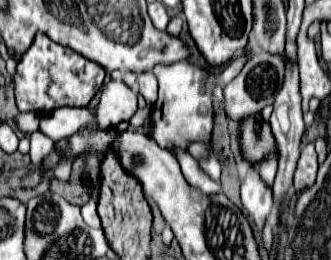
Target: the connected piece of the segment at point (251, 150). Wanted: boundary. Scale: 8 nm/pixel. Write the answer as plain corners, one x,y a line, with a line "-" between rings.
261,114
241,118
239,148
247,162
261,162
265,156
277,152
277,142
271,134
271,126
261,118

